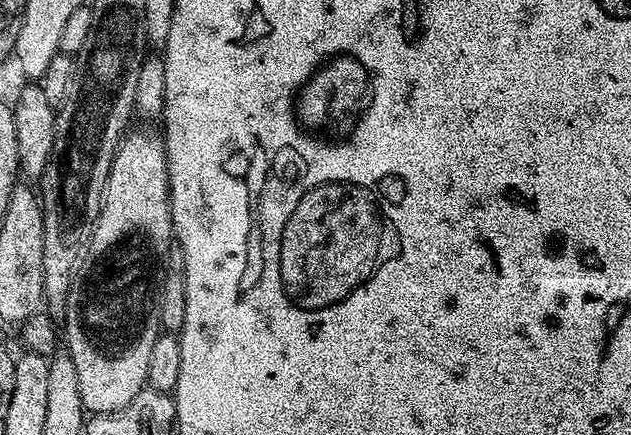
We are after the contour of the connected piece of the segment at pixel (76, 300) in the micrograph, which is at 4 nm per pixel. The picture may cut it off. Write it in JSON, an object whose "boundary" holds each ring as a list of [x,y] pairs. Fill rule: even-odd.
{"boundary":[[[146,129],[127,132],[118,142],[114,162],[102,192],[102,206],[90,236],[86,253],[74,270],[74,278],[66,296],[66,345],[65,352],[76,363],[76,376],[80,382],[80,399],[87,414],[115,413],[148,385],[148,359],[152,343],[160,332],[158,320],[159,290],[156,281],[146,274],[142,265],[165,262],[166,252],[172,248],[174,224],[170,214],[170,180],[166,142],[161,136]]]}

